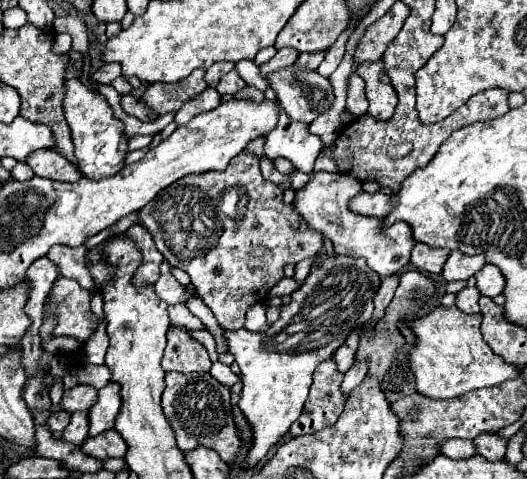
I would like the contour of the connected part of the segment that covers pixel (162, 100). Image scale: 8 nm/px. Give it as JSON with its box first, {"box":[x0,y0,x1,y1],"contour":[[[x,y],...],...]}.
{"box":[142,69,204,115],"contour":[[[196,69],[184,81],[178,83],[152,83],[142,95],[142,101],[158,115],[164,115],[168,111],[178,111],[188,99],[200,95],[204,87],[204,69]]]}

